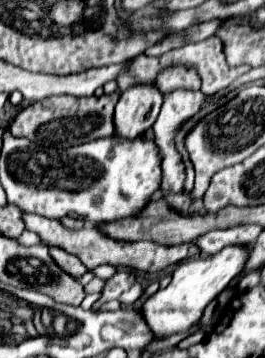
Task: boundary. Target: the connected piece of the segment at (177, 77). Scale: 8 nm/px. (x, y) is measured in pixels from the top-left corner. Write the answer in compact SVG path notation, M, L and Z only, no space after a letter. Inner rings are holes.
M168 66L160 72L158 76L158 88L162 90L162 94L168 94L170 90L178 90L178 88L188 88L188 90L198 90L200 88L200 78L194 66Z

